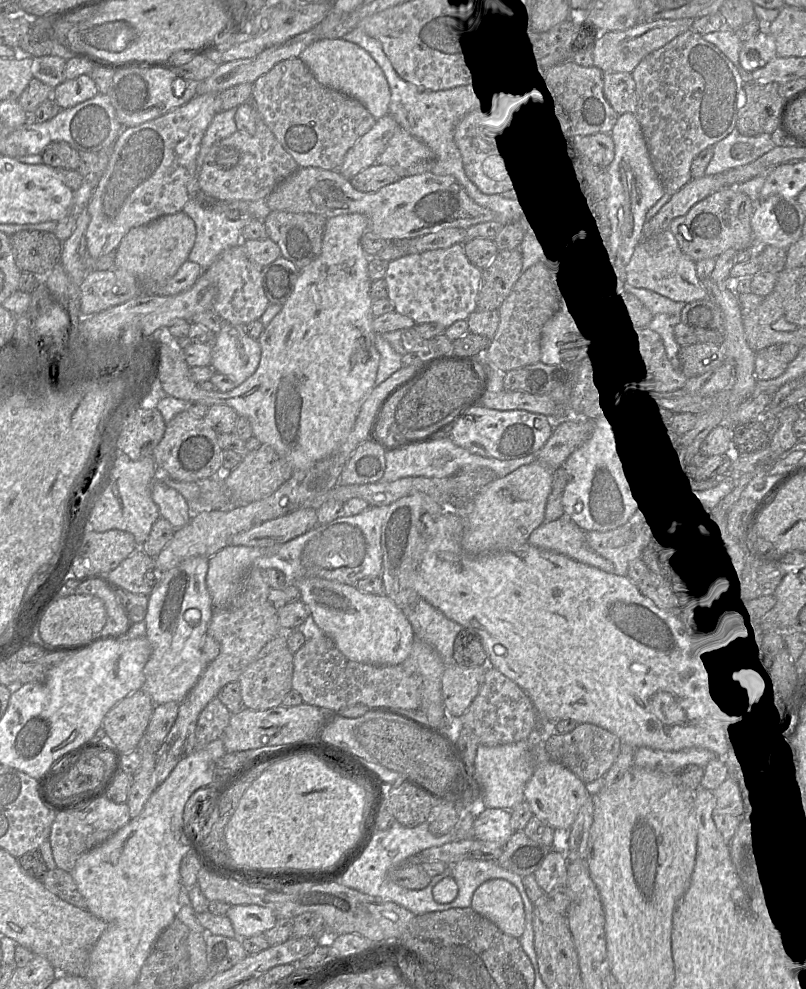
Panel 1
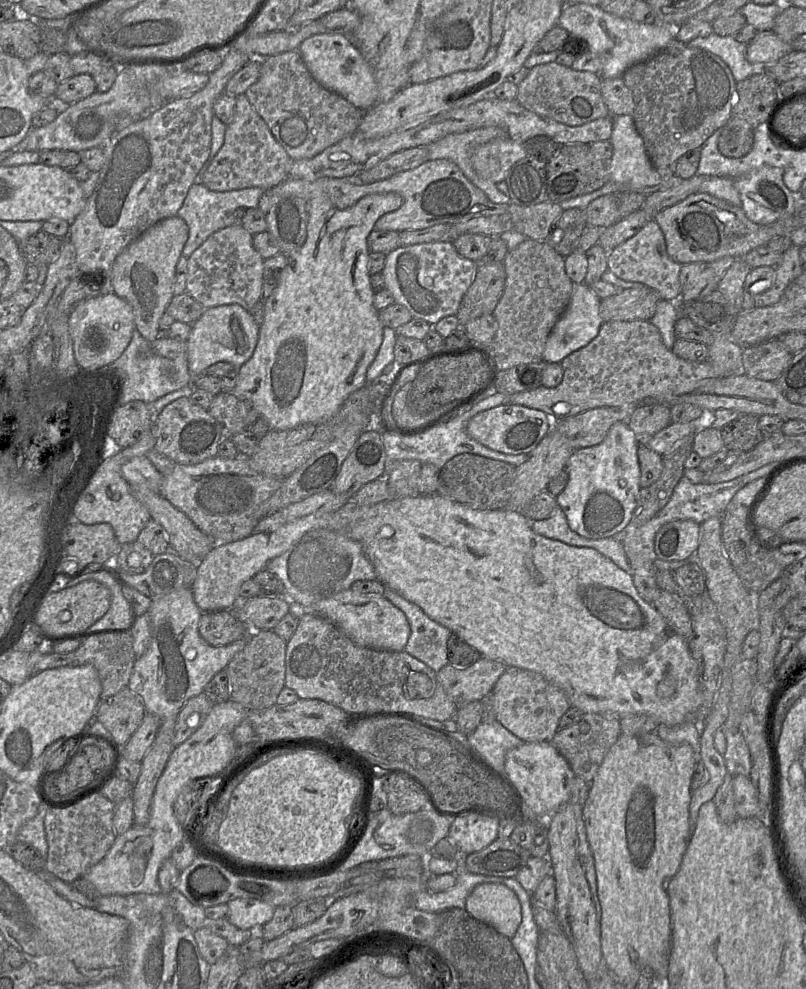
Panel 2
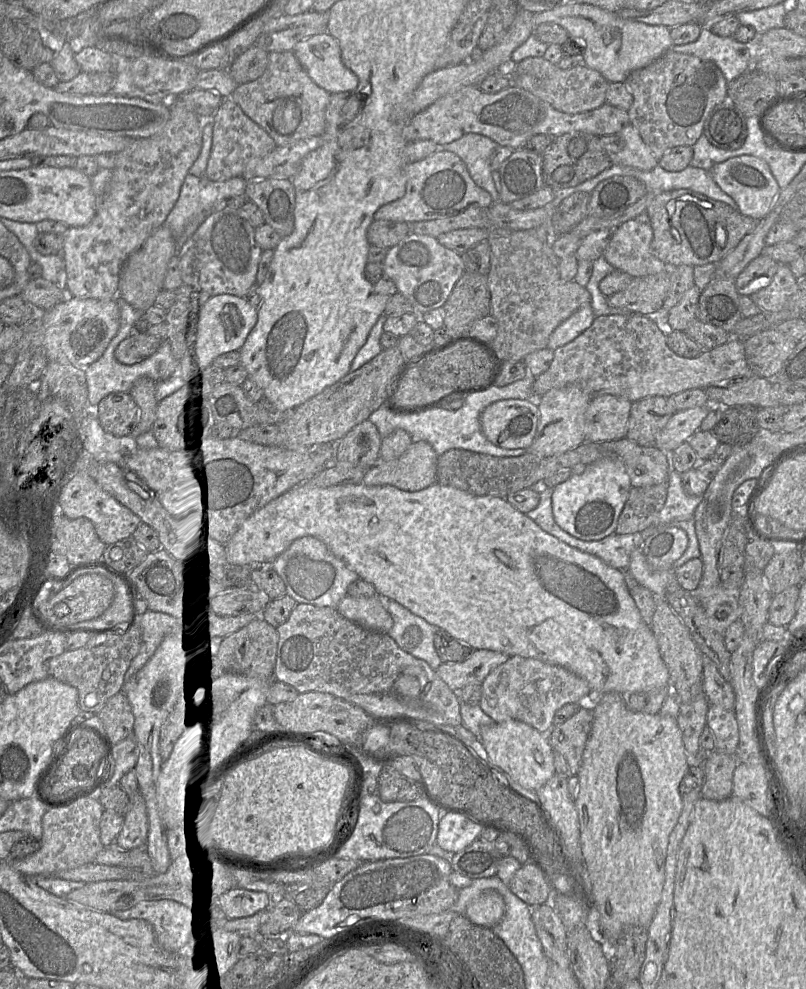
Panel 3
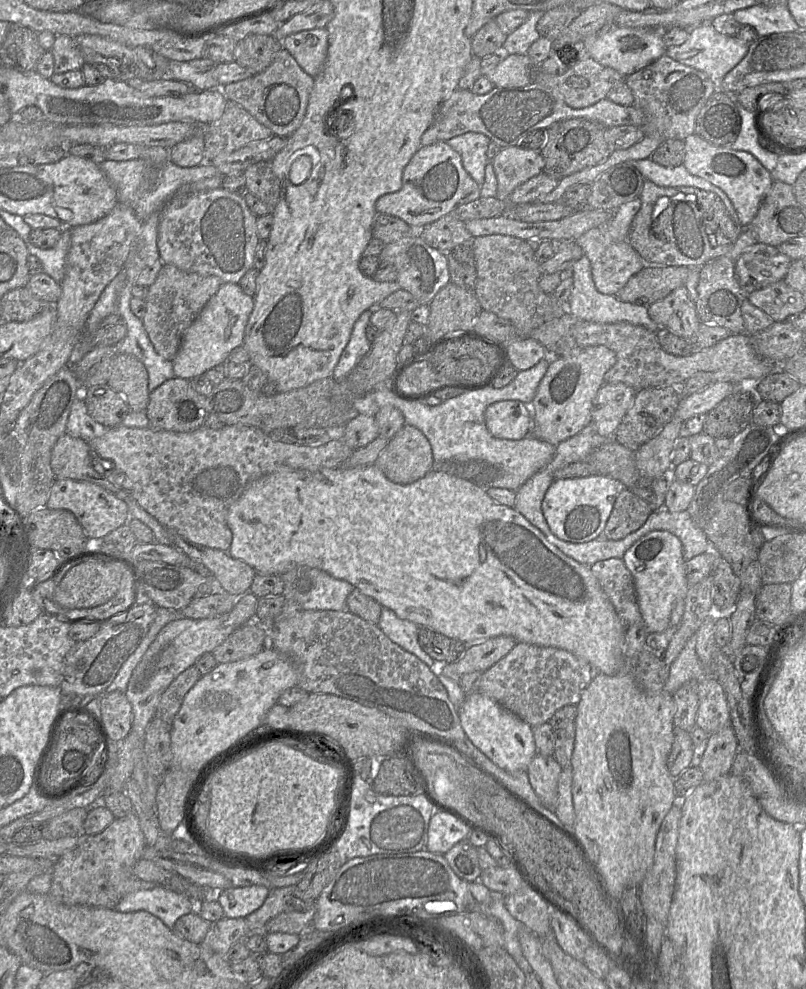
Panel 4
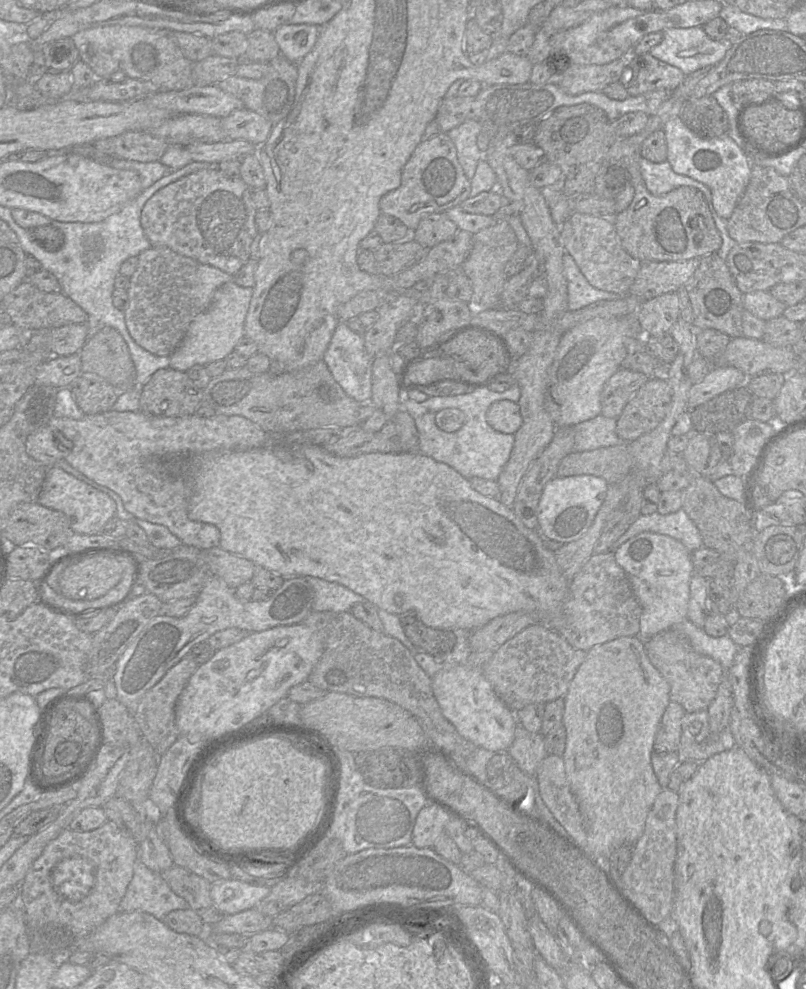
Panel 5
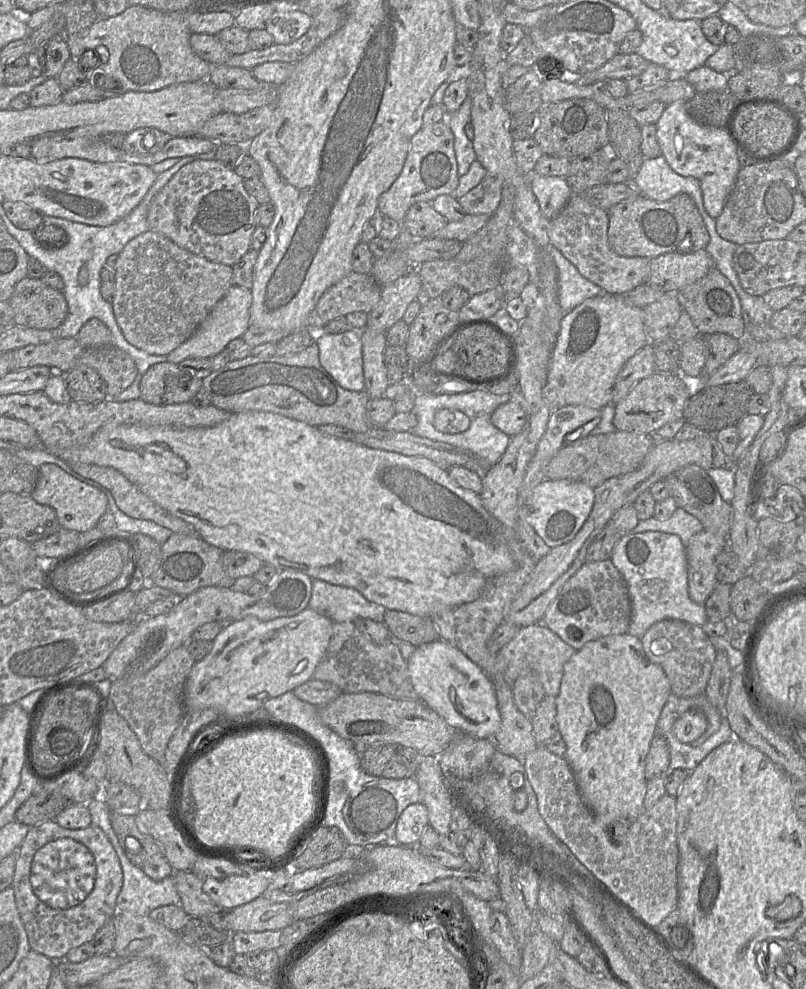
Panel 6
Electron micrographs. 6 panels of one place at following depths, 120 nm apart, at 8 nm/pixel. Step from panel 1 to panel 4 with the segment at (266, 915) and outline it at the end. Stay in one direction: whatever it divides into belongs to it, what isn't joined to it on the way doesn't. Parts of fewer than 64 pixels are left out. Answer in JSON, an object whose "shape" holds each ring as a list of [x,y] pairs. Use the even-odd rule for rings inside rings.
{"shape":[[[265,886],[230,887],[214,895],[221,904],[224,917],[245,918],[262,906],[270,888]]]}

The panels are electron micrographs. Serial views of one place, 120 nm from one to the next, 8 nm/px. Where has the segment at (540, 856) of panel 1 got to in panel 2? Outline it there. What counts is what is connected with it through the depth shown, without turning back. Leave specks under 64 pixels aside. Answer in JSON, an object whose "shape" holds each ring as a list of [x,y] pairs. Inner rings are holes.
{"shape":[[[510,838],[496,839],[484,849],[462,858],[462,869],[474,874],[515,877],[532,857]]]}

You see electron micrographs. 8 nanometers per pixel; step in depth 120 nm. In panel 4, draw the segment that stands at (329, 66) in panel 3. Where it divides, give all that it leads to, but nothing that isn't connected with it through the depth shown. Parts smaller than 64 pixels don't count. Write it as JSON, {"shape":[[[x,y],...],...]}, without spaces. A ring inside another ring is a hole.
{"shape":[[[326,28],[306,30],[284,38],[282,48],[289,51],[300,67],[315,78],[325,66],[328,37]]]}

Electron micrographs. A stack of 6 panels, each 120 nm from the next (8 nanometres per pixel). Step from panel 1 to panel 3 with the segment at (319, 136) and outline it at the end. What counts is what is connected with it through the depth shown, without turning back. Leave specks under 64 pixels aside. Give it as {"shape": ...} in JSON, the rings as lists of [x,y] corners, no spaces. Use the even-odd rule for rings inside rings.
{"shape":[[[285,51],[270,53],[264,73],[254,81],[238,85],[230,97],[271,136],[277,146],[287,146],[323,135],[330,95],[309,77],[293,51]]]}

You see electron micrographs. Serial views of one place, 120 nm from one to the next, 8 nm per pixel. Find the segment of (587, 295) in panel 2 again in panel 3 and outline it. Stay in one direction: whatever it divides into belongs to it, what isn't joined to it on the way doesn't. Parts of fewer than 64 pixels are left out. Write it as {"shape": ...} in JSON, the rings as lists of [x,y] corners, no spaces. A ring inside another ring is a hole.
{"shape":[[[584,303],[550,335],[548,348],[552,351],[579,336],[591,326],[596,316],[590,303]]]}

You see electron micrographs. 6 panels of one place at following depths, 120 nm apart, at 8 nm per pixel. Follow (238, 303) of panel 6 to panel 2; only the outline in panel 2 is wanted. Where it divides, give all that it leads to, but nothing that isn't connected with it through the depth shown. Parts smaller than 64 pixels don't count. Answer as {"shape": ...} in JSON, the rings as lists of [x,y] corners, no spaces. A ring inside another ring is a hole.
{"shape":[[[227,304],[206,308],[201,317],[191,325],[187,343],[188,369],[193,377],[199,377],[204,370],[217,362],[229,362],[240,368],[248,361],[258,342],[260,326],[250,311],[239,304]]]}

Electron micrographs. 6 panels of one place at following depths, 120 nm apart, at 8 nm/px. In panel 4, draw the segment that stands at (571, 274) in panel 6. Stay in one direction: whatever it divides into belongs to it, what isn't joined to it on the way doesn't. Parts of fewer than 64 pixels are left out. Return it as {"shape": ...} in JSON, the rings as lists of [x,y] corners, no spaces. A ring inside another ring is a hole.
{"shape":[[[586,256],[577,260],[572,266],[573,288],[568,300],[568,312],[582,321],[601,324],[613,324],[626,322],[635,326],[641,326],[656,333],[658,326],[650,318],[648,309],[633,303],[623,302],[614,295],[605,295],[597,291],[591,273],[591,264]]]}

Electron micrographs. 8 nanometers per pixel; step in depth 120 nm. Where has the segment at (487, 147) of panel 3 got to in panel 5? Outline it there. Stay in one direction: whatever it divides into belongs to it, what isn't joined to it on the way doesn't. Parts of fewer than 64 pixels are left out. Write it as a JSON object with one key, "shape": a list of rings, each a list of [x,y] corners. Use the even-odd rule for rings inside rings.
{"shape":[[[467,120],[447,133],[456,147],[458,161],[469,180],[474,177],[477,165],[483,159],[483,152],[477,146],[481,131],[479,122]]]}

